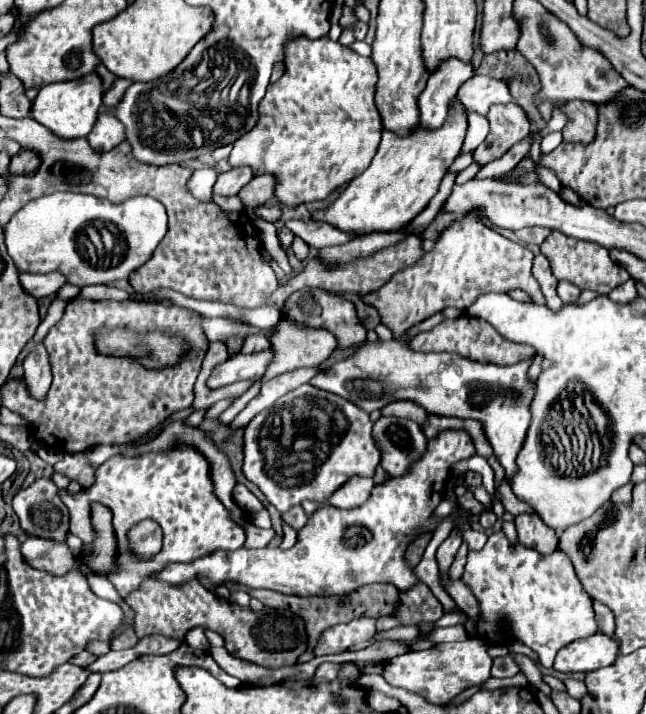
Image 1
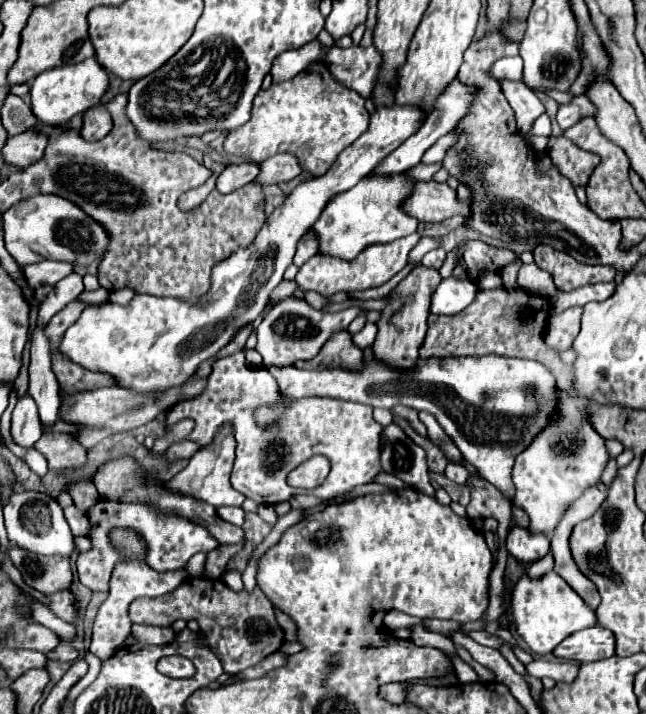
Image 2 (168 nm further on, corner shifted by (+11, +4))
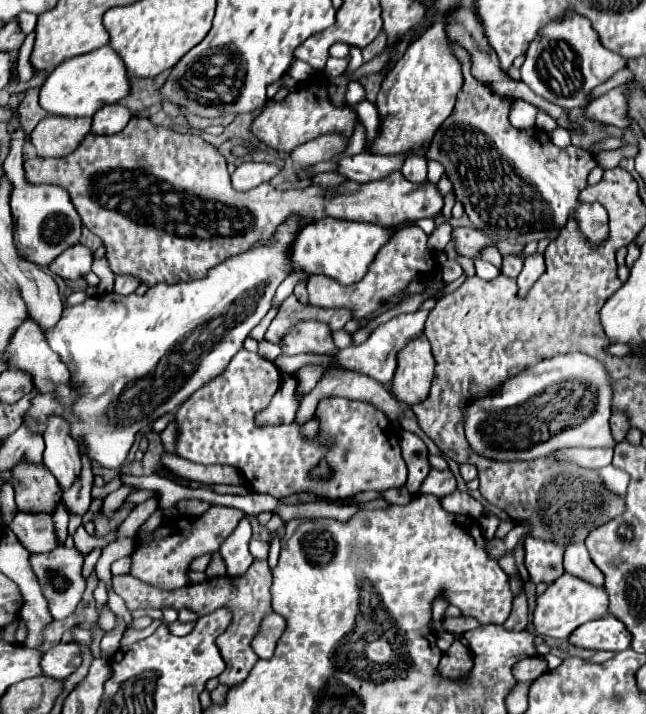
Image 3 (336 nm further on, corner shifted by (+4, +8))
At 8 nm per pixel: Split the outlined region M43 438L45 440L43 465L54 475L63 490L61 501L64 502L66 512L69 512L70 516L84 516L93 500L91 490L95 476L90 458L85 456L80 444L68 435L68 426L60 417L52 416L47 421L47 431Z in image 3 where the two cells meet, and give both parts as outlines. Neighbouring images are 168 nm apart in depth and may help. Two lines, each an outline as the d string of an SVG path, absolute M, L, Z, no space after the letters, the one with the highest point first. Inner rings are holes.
M52 416L47 421L47 431L43 438L45 440L43 465L54 475L63 491L71 489L82 473L80 444L68 435L66 422L57 416Z
M79 451L82 460L82 473L78 477L71 489L63 491L62 502L66 512L70 516L84 516L88 512L93 497L91 490L95 476L93 475L92 463L88 456L85 456L85 451Z

